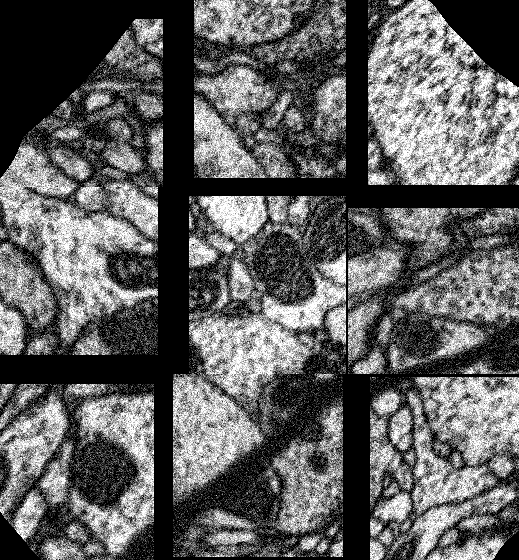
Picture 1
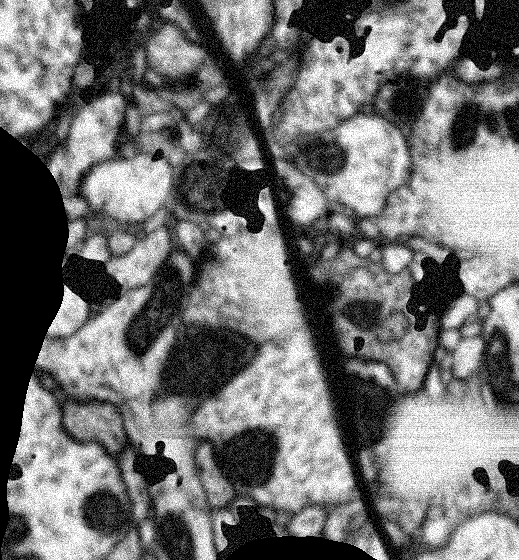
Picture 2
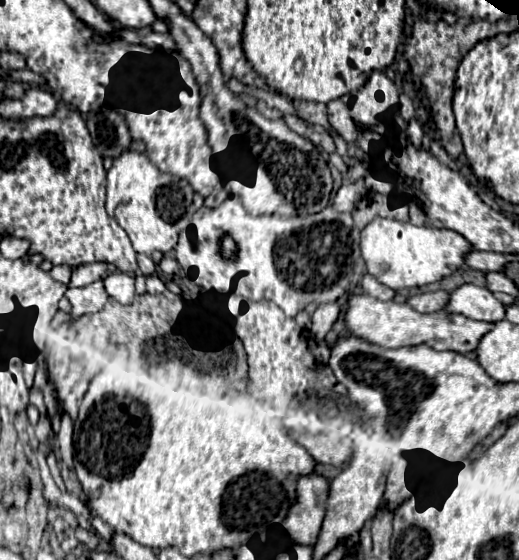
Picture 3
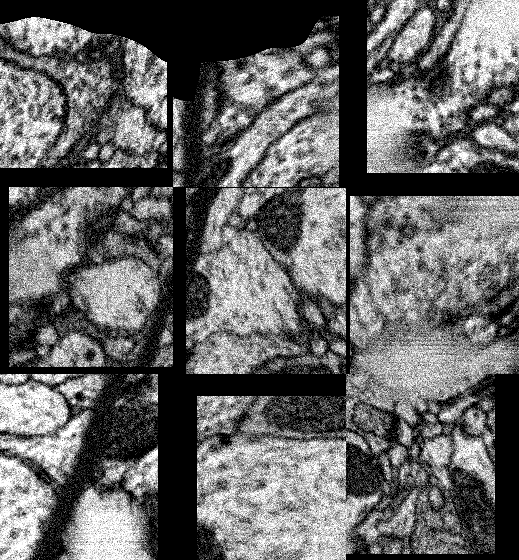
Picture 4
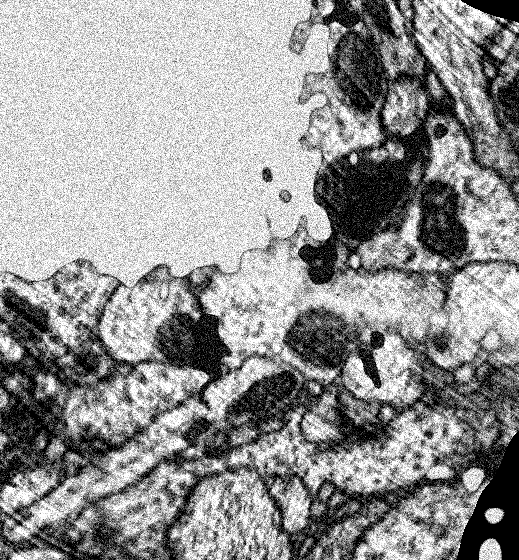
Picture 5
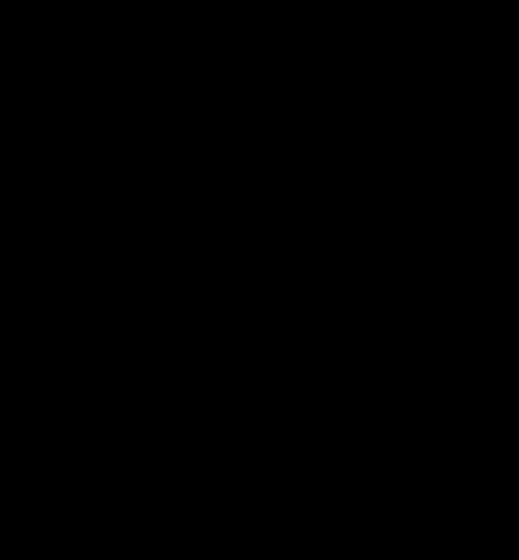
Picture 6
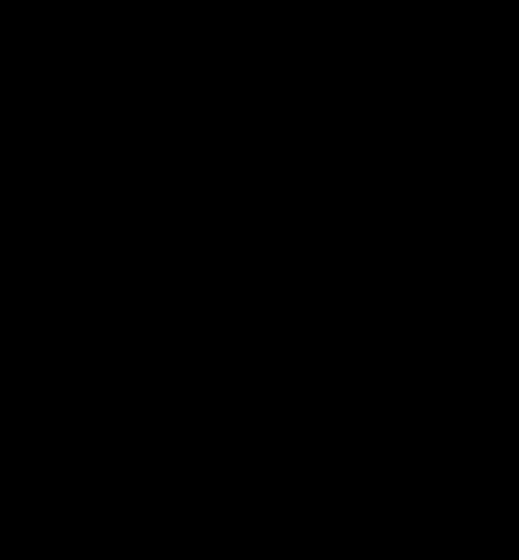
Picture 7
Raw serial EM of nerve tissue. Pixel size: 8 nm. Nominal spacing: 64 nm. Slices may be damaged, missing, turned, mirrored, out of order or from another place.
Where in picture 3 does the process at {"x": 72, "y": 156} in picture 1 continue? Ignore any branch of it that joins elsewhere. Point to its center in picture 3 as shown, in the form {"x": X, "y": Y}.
{"x": 517, "y": 315}

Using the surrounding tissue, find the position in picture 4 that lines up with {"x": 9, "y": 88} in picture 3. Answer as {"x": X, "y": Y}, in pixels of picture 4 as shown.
{"x": 516, "y": 122}

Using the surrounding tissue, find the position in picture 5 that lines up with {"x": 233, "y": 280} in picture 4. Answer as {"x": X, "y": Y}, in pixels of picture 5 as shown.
{"x": 257, "y": 325}

